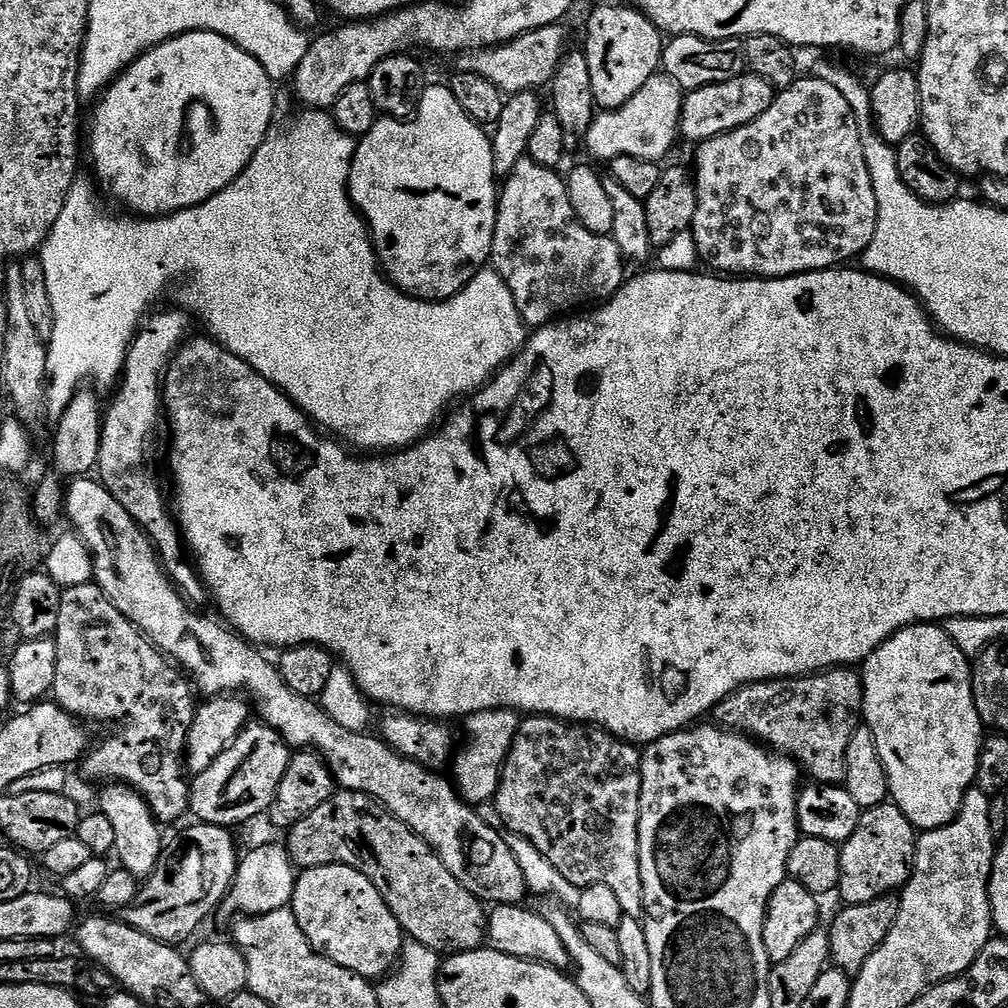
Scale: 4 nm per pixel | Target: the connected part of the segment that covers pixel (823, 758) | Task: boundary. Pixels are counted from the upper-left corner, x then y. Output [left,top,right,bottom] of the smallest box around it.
[714,666,864,785]

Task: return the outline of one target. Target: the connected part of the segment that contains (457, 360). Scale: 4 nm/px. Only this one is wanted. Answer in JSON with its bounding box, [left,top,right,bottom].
[38,110,530,454]

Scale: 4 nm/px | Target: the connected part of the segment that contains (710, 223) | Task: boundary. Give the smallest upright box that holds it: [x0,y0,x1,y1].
[692,78,878,278]

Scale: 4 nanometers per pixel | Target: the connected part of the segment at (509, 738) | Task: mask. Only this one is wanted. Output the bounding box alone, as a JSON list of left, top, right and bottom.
[450,708,521,806]

